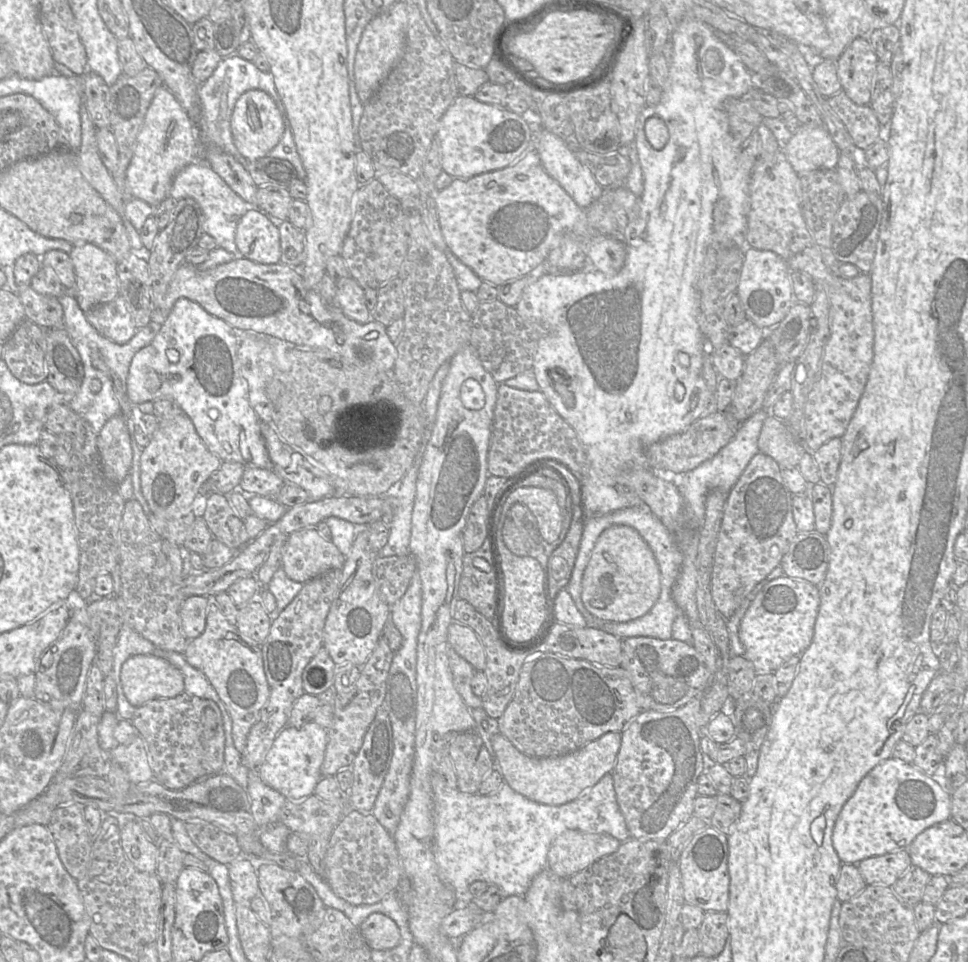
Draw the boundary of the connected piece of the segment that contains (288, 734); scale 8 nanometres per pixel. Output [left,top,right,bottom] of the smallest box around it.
[257,721,327,801]

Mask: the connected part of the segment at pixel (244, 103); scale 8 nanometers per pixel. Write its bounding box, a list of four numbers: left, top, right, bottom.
[230,89,284,160]

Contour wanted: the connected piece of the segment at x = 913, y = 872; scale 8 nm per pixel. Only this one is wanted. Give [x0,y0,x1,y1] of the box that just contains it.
[891,865,930,908]

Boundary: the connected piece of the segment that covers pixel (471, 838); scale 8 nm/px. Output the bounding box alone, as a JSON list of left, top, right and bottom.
[430,772,630,899]

